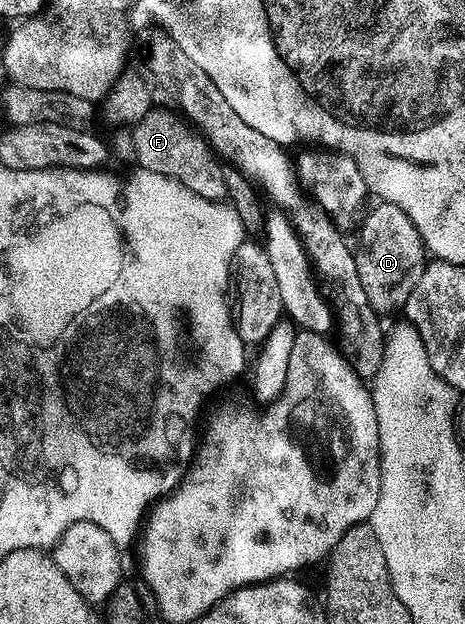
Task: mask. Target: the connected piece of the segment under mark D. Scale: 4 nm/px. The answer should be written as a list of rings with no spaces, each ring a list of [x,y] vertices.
[[[387,202],[374,204],[370,215],[363,220],[362,231],[358,234],[358,250],[356,246],[353,256],[356,283],[358,282],[359,288],[362,289],[367,304],[378,314],[390,314],[393,310],[401,311],[405,307],[408,296],[412,292],[416,280],[420,280],[422,268],[428,261],[428,251],[422,245],[422,238],[416,232],[412,220],[408,220],[408,216],[404,216],[404,212],[400,212],[400,208]]]

